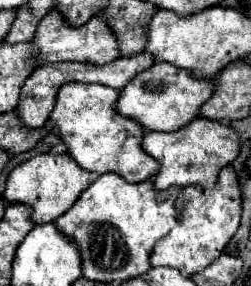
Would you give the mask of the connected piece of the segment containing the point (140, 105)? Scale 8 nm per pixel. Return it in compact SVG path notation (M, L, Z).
M157 62L149 70L137 74L123 90L117 100L117 112L127 118L137 120L145 130L159 130L159 132L173 132L195 118L199 118L199 110L211 92L215 90L213 80L209 78L195 78L189 70L177 68L169 62Z

